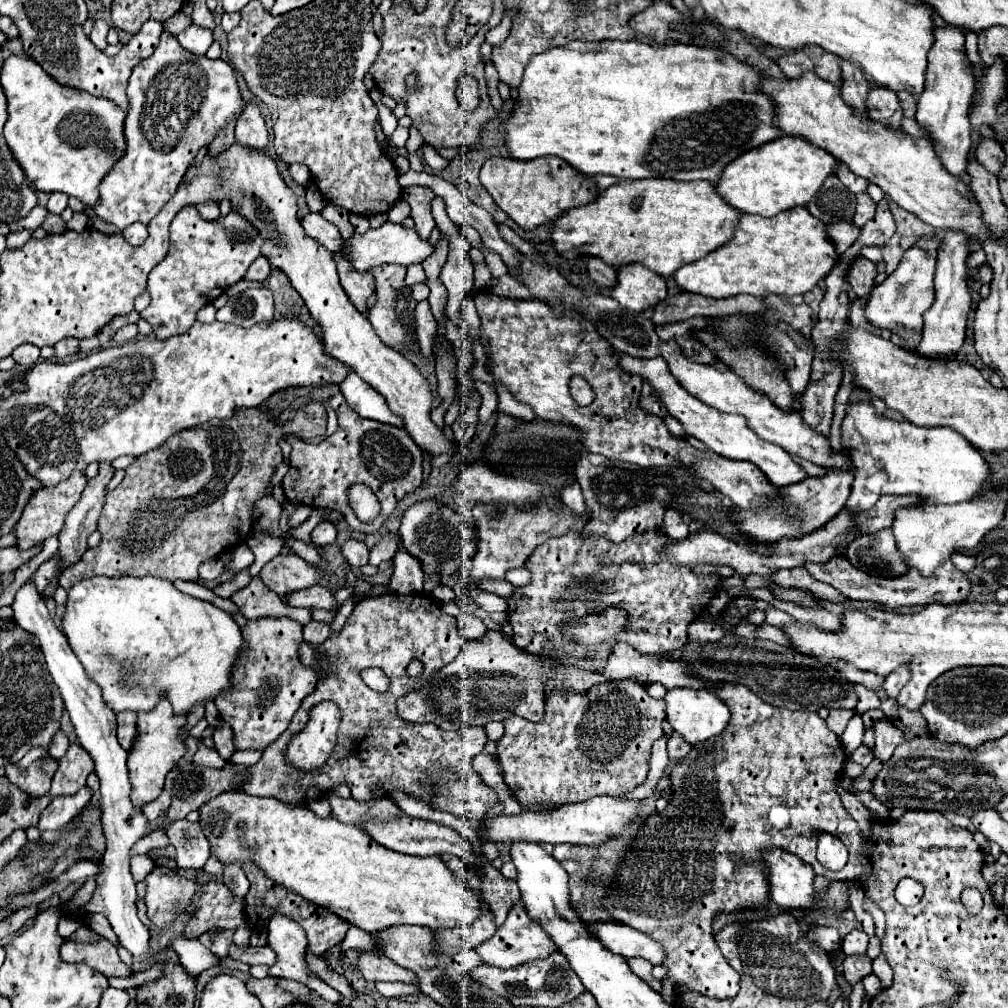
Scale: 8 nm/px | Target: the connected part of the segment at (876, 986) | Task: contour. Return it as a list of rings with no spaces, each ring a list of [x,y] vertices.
[[[872,973],[872,975],[866,975],[864,979],[862,979],[862,985],[864,985],[864,989],[866,989],[866,995],[870,995],[870,997],[874,997],[880,989],[882,989],[882,985],[880,985],[880,979]]]

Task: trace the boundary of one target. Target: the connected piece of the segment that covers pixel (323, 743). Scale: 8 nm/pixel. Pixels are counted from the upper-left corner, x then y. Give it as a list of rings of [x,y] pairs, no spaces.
[[[332,703],[312,709],[306,729],[292,739],[292,765],[304,771],[320,769],[330,757],[340,723],[340,711]]]

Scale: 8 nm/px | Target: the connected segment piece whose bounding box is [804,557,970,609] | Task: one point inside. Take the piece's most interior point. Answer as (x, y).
(949, 585)

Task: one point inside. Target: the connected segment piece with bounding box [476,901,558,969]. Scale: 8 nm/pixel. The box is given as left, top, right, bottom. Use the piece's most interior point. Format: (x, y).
(518, 941)

